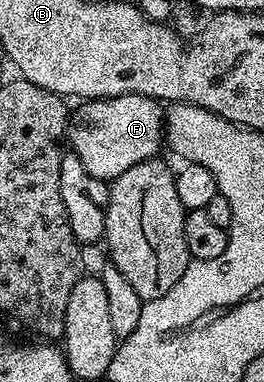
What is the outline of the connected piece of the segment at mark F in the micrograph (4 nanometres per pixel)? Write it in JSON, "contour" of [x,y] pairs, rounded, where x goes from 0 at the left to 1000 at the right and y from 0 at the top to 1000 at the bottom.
{"contour":[[[473,243],[398,259],[326,259],[299,275],[311,277],[258,306],[258,380],[303,427],[318,427],[333,458],[413,479],[470,458],[485,437],[602,408],[614,359],[621,369],[621,285],[580,254]]]}

